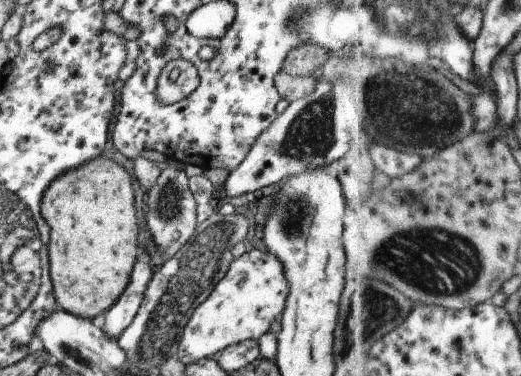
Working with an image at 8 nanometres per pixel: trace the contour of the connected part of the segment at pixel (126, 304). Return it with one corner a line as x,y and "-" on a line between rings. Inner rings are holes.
143,251
136,258
125,290
115,301
115,304
99,318
99,329
105,337
109,337
109,339
117,338
119,333
131,323
131,319
135,317
135,313
139,309
143,291
151,277
149,259

